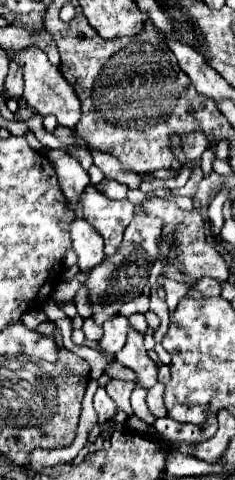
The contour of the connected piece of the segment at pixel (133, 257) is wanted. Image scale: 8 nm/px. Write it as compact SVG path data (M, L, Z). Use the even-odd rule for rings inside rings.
M144 201L138 203L136 211L134 211L134 219L124 231L124 241L122 241L118 253L112 257L106 257L106 261L102 261L96 269L90 271L86 287L90 291L90 305L92 305L92 313L94 313L92 315L94 323L102 325L106 319L114 317L126 301L142 295L142 289L148 283L150 269L156 261L156 253L158 253L156 245L158 245L158 239L162 235L162 225L164 225L162 219L150 217L146 213Z

